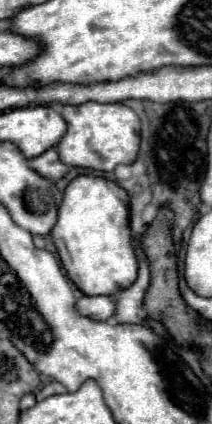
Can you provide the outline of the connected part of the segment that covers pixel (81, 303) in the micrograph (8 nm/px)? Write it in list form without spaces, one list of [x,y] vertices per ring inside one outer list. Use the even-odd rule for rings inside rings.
[[[82,297],[76,303],[78,313],[82,313],[84,317],[92,317],[96,321],[108,321],[110,317],[114,317],[116,311],[116,303],[112,297]]]

